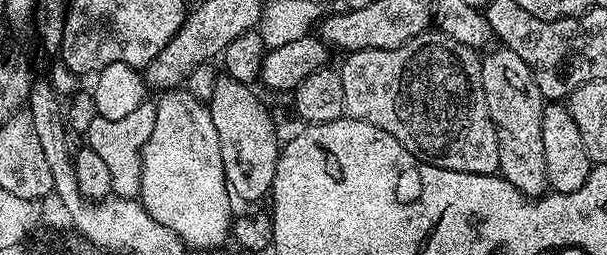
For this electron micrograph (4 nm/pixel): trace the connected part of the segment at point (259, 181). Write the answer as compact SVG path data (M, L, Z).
M220 76L208 104L212 124L216 124L216 136L220 139L220 160L224 160L226 185L235 199L243 198L246 202L258 202L273 191L280 153L274 118L254 89L253 85Z

